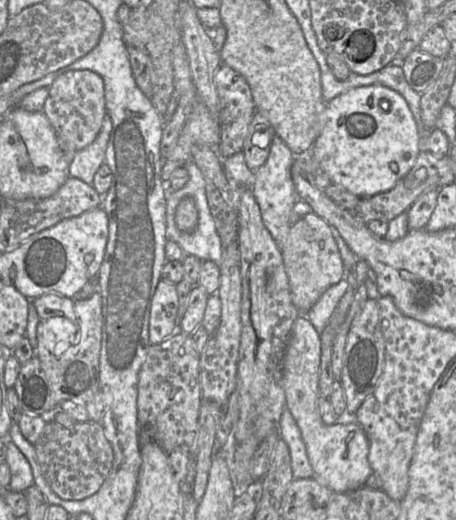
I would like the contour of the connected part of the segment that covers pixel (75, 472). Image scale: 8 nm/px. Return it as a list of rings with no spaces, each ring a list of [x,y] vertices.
[[[47,420],[33,446],[43,477],[64,500],[83,500],[95,494],[107,478],[114,459],[112,446],[105,437],[101,423],[94,421],[76,422],[73,427],[66,428]]]

